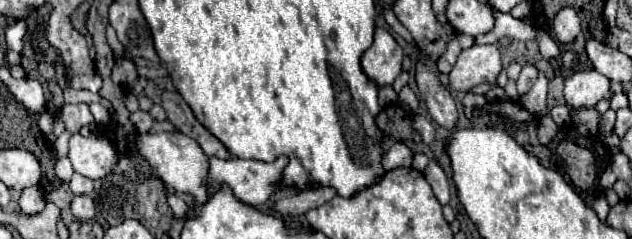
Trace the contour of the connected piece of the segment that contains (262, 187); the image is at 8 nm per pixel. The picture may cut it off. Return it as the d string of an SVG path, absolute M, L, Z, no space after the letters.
M209 157L209 173L217 185L231 187L233 195L247 205L263 205L275 193L281 169L287 165L287 157L279 157L273 163L253 159L217 159Z

